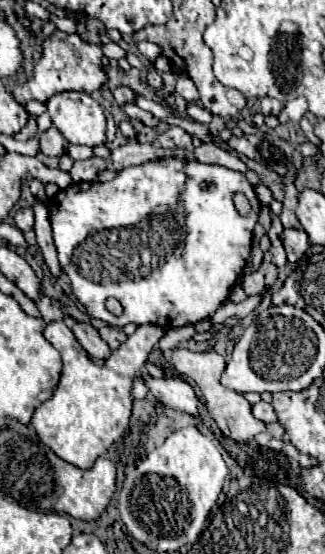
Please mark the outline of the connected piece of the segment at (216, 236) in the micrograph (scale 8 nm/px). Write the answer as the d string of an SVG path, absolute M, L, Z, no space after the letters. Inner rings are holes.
M170 158L124 168L112 182L72 184L50 198L48 210L60 266L70 278L74 296L86 306L90 316L116 328L130 322L178 328L210 318L228 298L246 264L260 202L254 188L240 172ZM202 180L212 182L212 188L200 190ZM234 192L242 192L248 198L252 206L248 216L240 216L234 208ZM150 236L156 236L156 250L150 248ZM108 298L116 298L122 304L124 312L120 316L106 310Z

